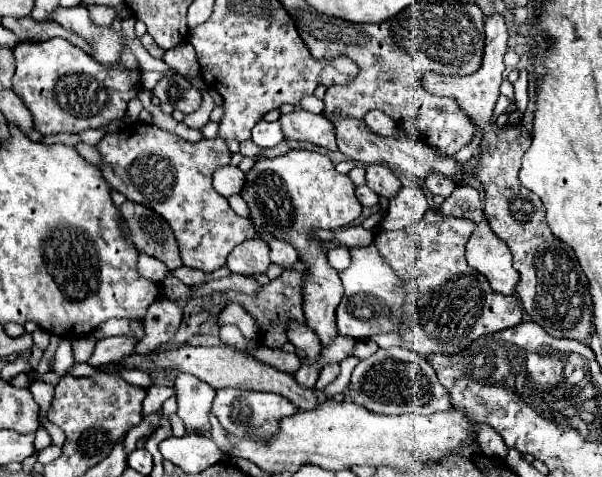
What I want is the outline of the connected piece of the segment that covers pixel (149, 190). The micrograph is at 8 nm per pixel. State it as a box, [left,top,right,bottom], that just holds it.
[95,123,255,273]

